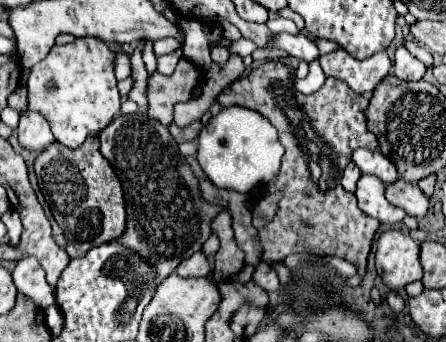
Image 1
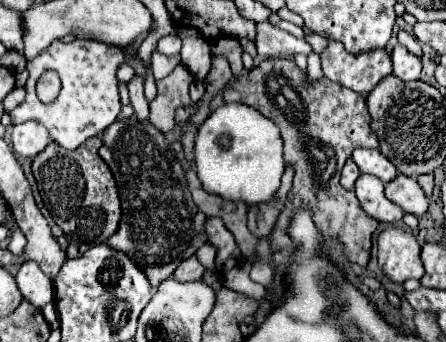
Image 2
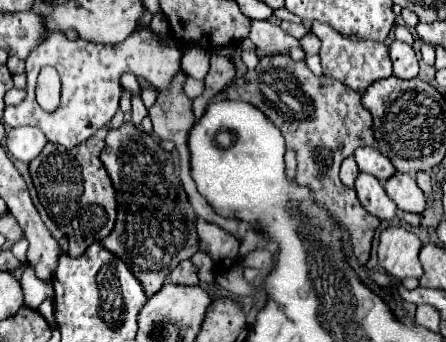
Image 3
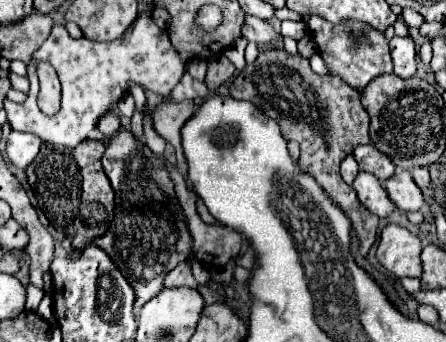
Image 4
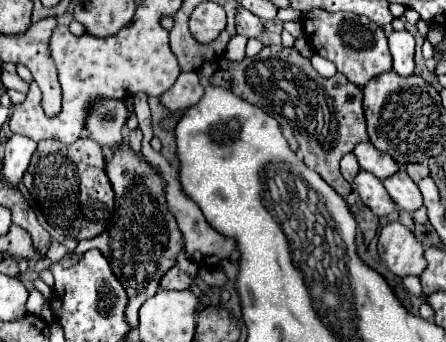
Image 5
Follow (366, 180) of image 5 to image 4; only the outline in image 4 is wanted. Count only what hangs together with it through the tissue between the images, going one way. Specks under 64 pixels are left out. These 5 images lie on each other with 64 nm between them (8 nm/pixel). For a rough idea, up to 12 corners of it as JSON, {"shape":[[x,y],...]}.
{"shape":[[360,172],[352,184],[358,200],[378,218],[394,212],[374,174]]}

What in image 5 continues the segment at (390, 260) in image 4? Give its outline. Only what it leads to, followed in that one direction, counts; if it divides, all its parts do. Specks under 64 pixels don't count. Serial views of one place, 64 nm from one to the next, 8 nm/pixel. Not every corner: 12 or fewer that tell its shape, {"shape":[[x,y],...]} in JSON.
{"shape":[[400,222],[378,238],[378,256],[396,276],[420,276],[424,248]]}

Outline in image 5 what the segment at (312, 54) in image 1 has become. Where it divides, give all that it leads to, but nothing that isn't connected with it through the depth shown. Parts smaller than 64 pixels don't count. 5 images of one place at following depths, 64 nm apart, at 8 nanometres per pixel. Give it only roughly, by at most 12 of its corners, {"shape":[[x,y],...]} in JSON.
{"shape":[[240,8],[236,16],[238,34],[258,38],[262,20]]}

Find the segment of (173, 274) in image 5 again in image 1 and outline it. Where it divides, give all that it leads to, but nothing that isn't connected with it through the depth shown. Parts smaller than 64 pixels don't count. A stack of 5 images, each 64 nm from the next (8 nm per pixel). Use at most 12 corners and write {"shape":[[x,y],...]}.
{"shape":[[202,252],[186,258],[176,272],[184,278],[208,276],[212,266]]}

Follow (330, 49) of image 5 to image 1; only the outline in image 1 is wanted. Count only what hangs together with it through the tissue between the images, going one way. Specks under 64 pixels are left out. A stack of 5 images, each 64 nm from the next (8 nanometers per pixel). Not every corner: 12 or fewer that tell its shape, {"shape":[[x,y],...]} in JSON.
{"shape":[[344,50],[320,56],[326,76],[358,94],[374,90],[392,66],[386,52],[356,60]]}

